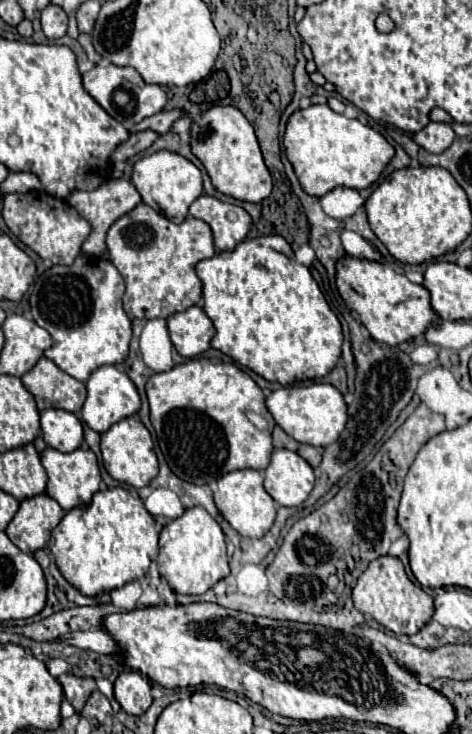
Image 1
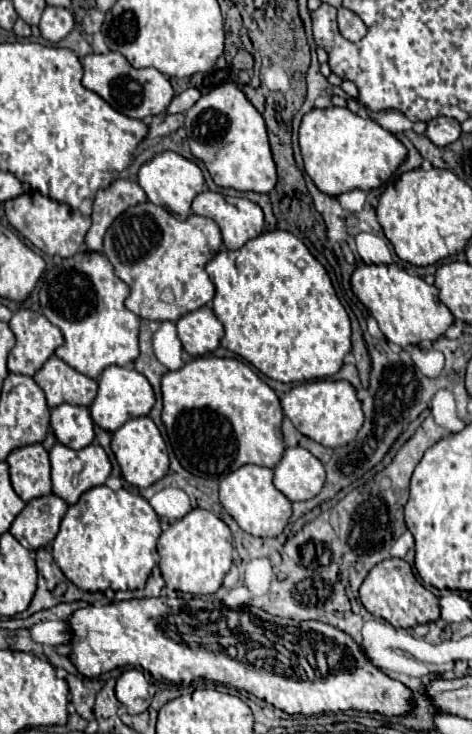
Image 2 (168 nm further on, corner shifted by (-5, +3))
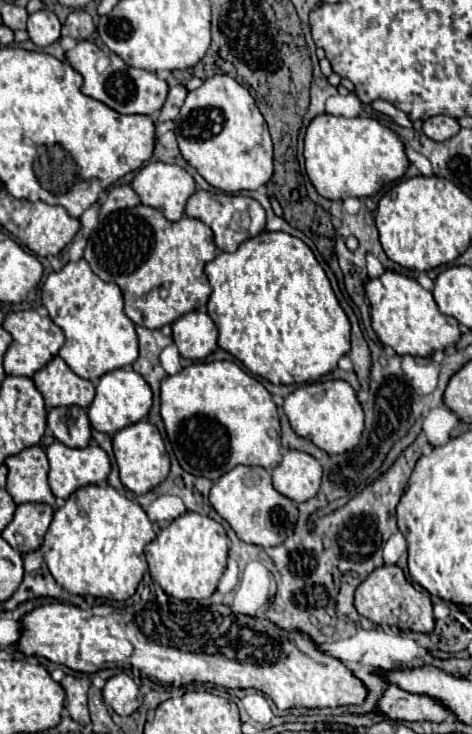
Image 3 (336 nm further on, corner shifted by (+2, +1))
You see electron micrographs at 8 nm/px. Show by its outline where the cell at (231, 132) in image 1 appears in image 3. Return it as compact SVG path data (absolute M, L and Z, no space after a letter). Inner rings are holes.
M216 74L206 80L200 88L188 92L180 116L174 120L176 140L184 160L194 166L210 186L224 192L240 192L240 190L258 190L272 178L272 140L268 134L268 126L248 90L238 84L228 74Z

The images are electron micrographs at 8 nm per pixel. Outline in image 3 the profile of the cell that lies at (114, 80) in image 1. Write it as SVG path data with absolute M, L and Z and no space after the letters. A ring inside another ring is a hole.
M86 40L78 42L74 48L68 50L66 60L72 64L72 68L76 72L82 74L82 78L84 78L82 92L90 98L100 100L102 104L110 106L112 110L116 110L120 114L146 114L146 116L150 116L162 108L162 104L168 96L168 84L162 78L158 78L156 74L152 74L148 70L126 66L120 56L108 54L92 42L86 42Z

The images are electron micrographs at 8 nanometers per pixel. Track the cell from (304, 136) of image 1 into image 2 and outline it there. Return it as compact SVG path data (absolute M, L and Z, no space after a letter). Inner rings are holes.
M349 108L311 110L303 116L299 128L299 146L305 172L315 186L327 196L339 196L347 190L373 190L383 186L393 172L405 162L407 148L385 128L373 120L353 114Z

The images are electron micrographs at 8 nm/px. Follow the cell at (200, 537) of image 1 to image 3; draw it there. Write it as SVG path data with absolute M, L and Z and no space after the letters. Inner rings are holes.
M186 512L184 516L178 516L168 528L164 528L144 548L144 554L152 580L158 582L168 596L178 600L210 598L226 568L228 536L222 524L216 520L196 512Z

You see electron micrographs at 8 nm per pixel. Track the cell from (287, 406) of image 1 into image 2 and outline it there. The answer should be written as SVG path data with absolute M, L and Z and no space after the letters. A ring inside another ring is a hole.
M313 380L299 384L281 398L281 406L285 416L301 434L329 448L347 446L363 426L361 402L347 380Z

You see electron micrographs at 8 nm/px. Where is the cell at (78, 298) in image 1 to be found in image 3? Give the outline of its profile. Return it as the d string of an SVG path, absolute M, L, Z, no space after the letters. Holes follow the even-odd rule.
M82 258L68 262L60 272L48 274L42 286L42 304L50 320L62 328L66 342L60 348L60 358L74 374L86 380L98 380L102 374L130 366L138 358L138 338L134 322L124 314L122 292L116 284L100 280Z

